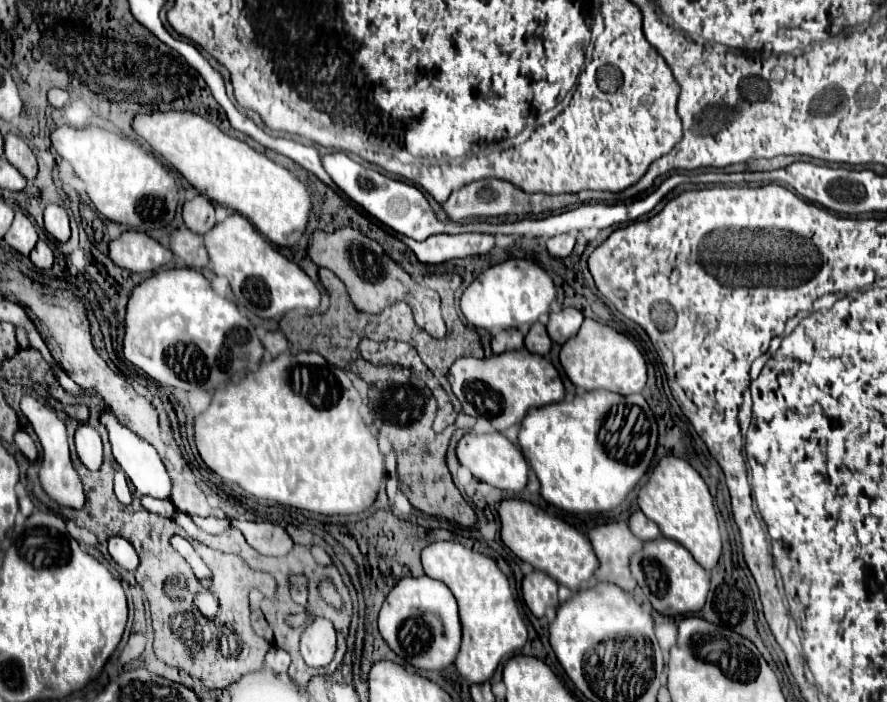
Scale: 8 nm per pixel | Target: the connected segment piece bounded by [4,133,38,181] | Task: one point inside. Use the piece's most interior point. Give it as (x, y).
(17, 152)

